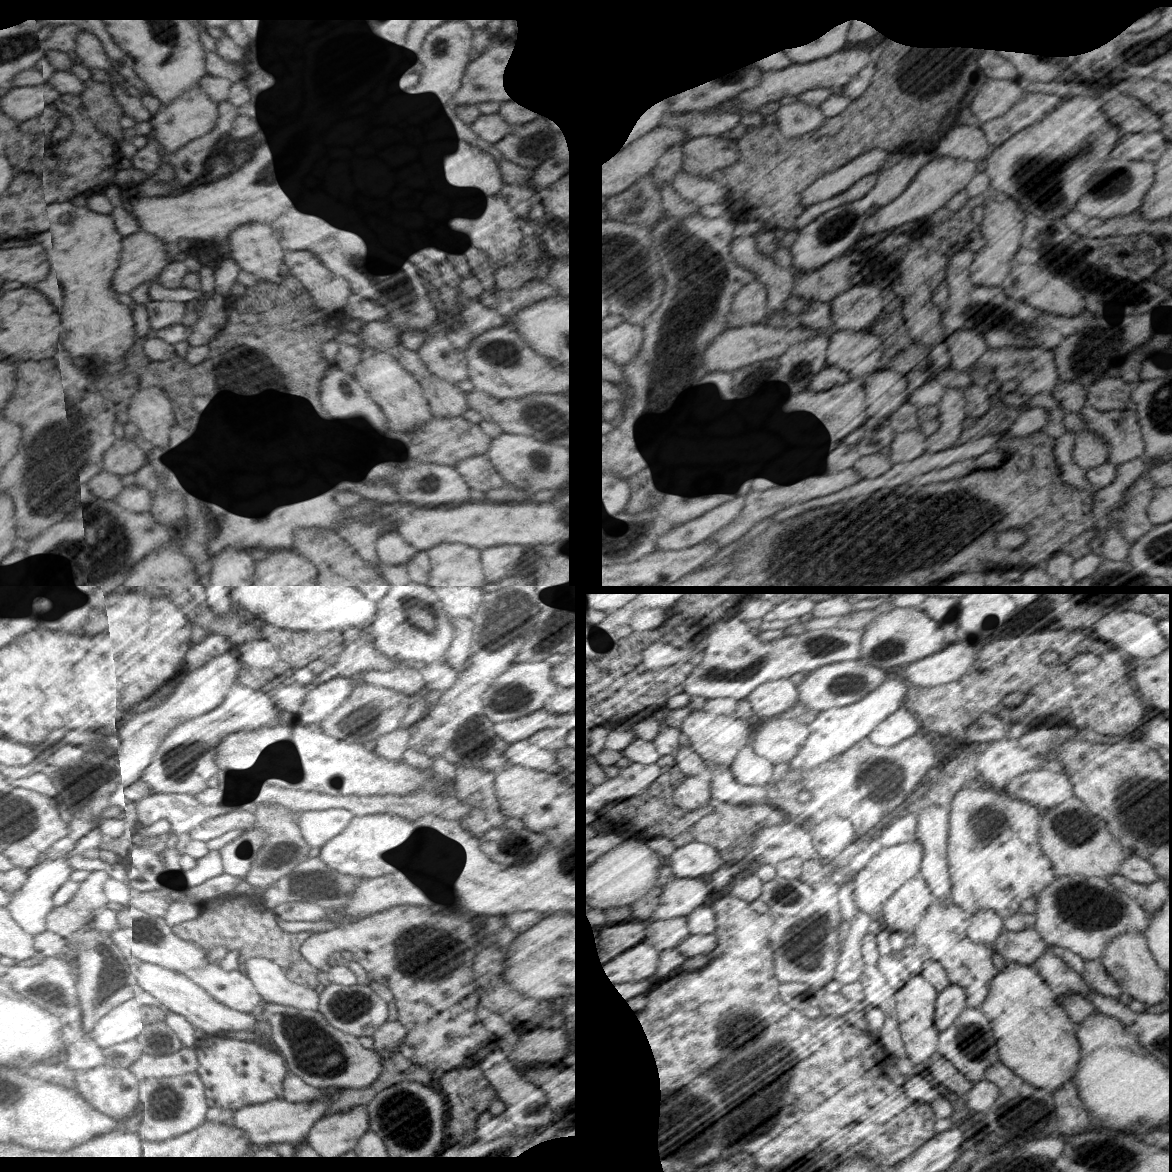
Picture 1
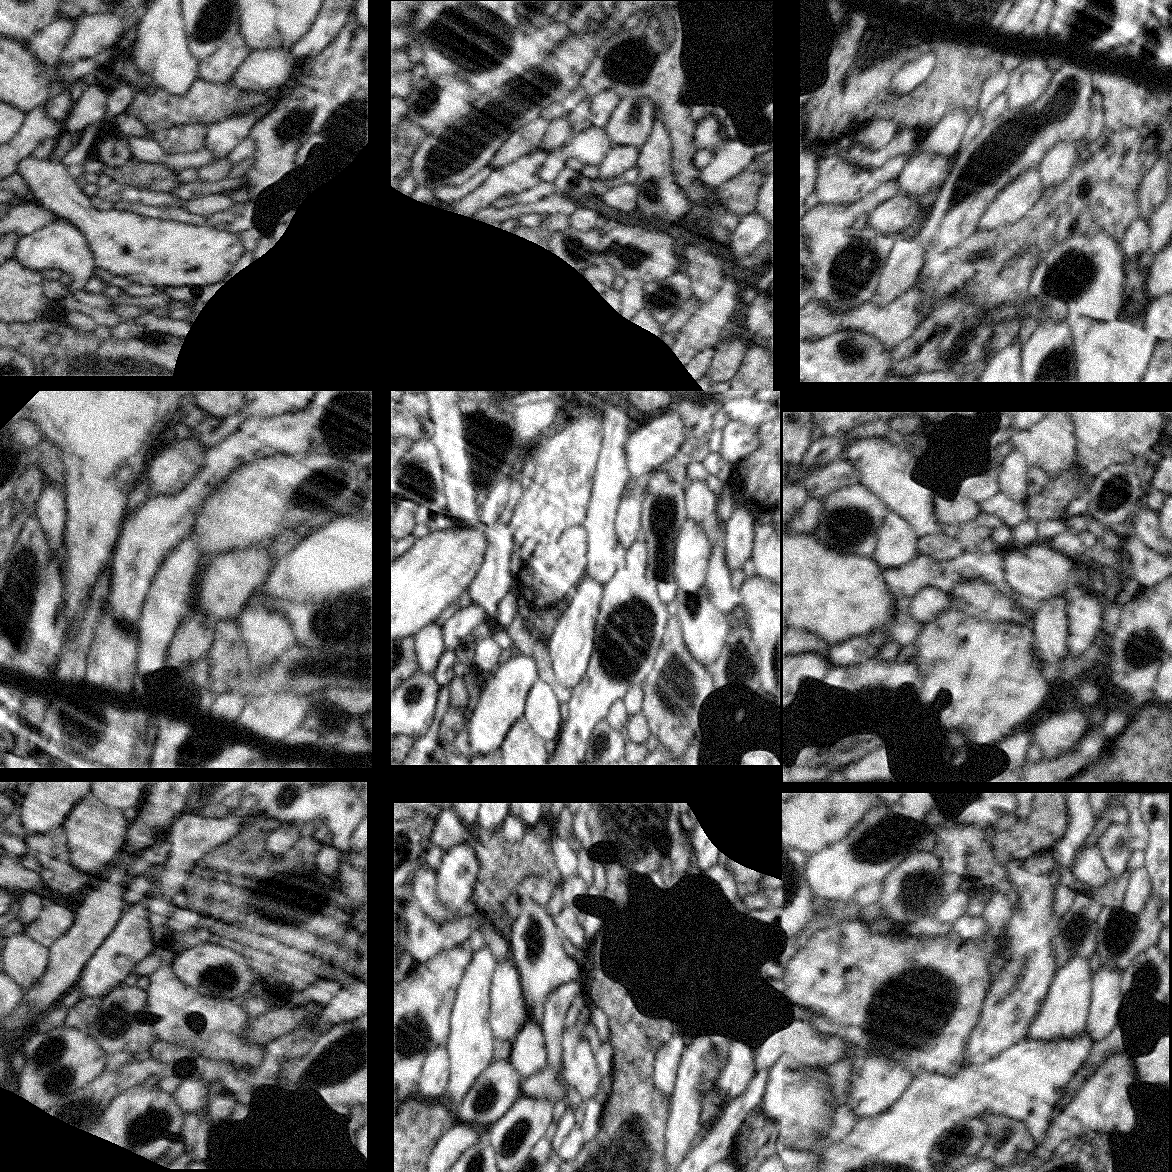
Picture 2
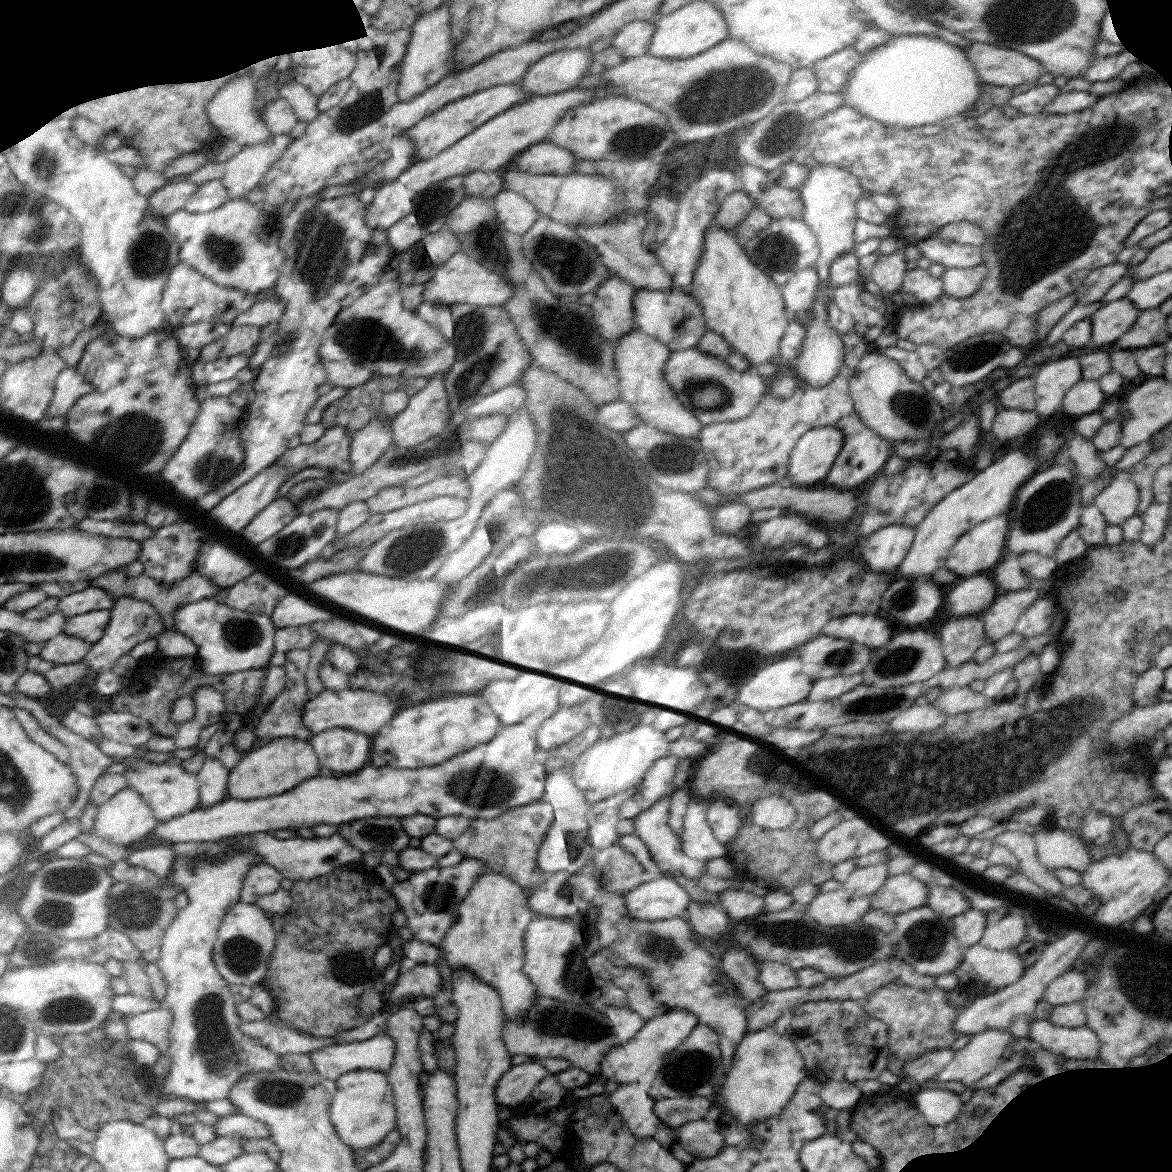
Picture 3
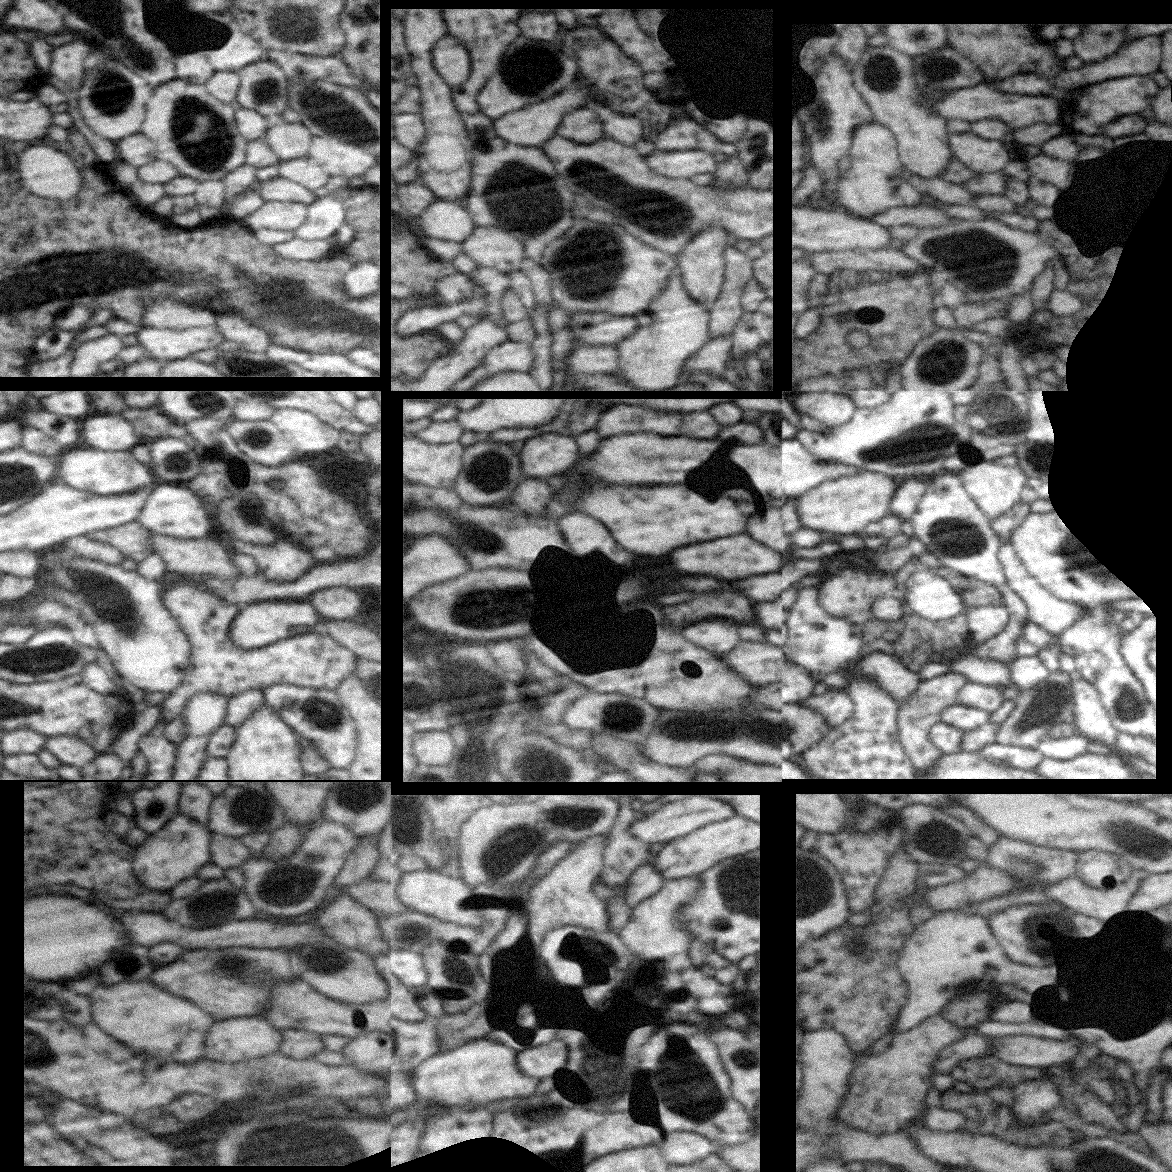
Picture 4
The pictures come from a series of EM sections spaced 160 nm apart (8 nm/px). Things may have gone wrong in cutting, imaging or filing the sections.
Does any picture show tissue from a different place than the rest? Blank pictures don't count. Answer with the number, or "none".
none

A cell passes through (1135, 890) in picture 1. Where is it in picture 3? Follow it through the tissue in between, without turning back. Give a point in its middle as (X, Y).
(558, 334)

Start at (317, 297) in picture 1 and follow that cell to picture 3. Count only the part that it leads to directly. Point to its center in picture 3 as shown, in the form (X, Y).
(376, 1052)

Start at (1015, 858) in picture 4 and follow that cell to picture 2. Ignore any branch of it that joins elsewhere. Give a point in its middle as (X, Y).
(466, 23)

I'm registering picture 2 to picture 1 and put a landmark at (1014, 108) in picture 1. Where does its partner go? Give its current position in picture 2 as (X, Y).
(353, 3)

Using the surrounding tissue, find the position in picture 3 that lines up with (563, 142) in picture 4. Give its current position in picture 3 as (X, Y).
(636, 1013)

